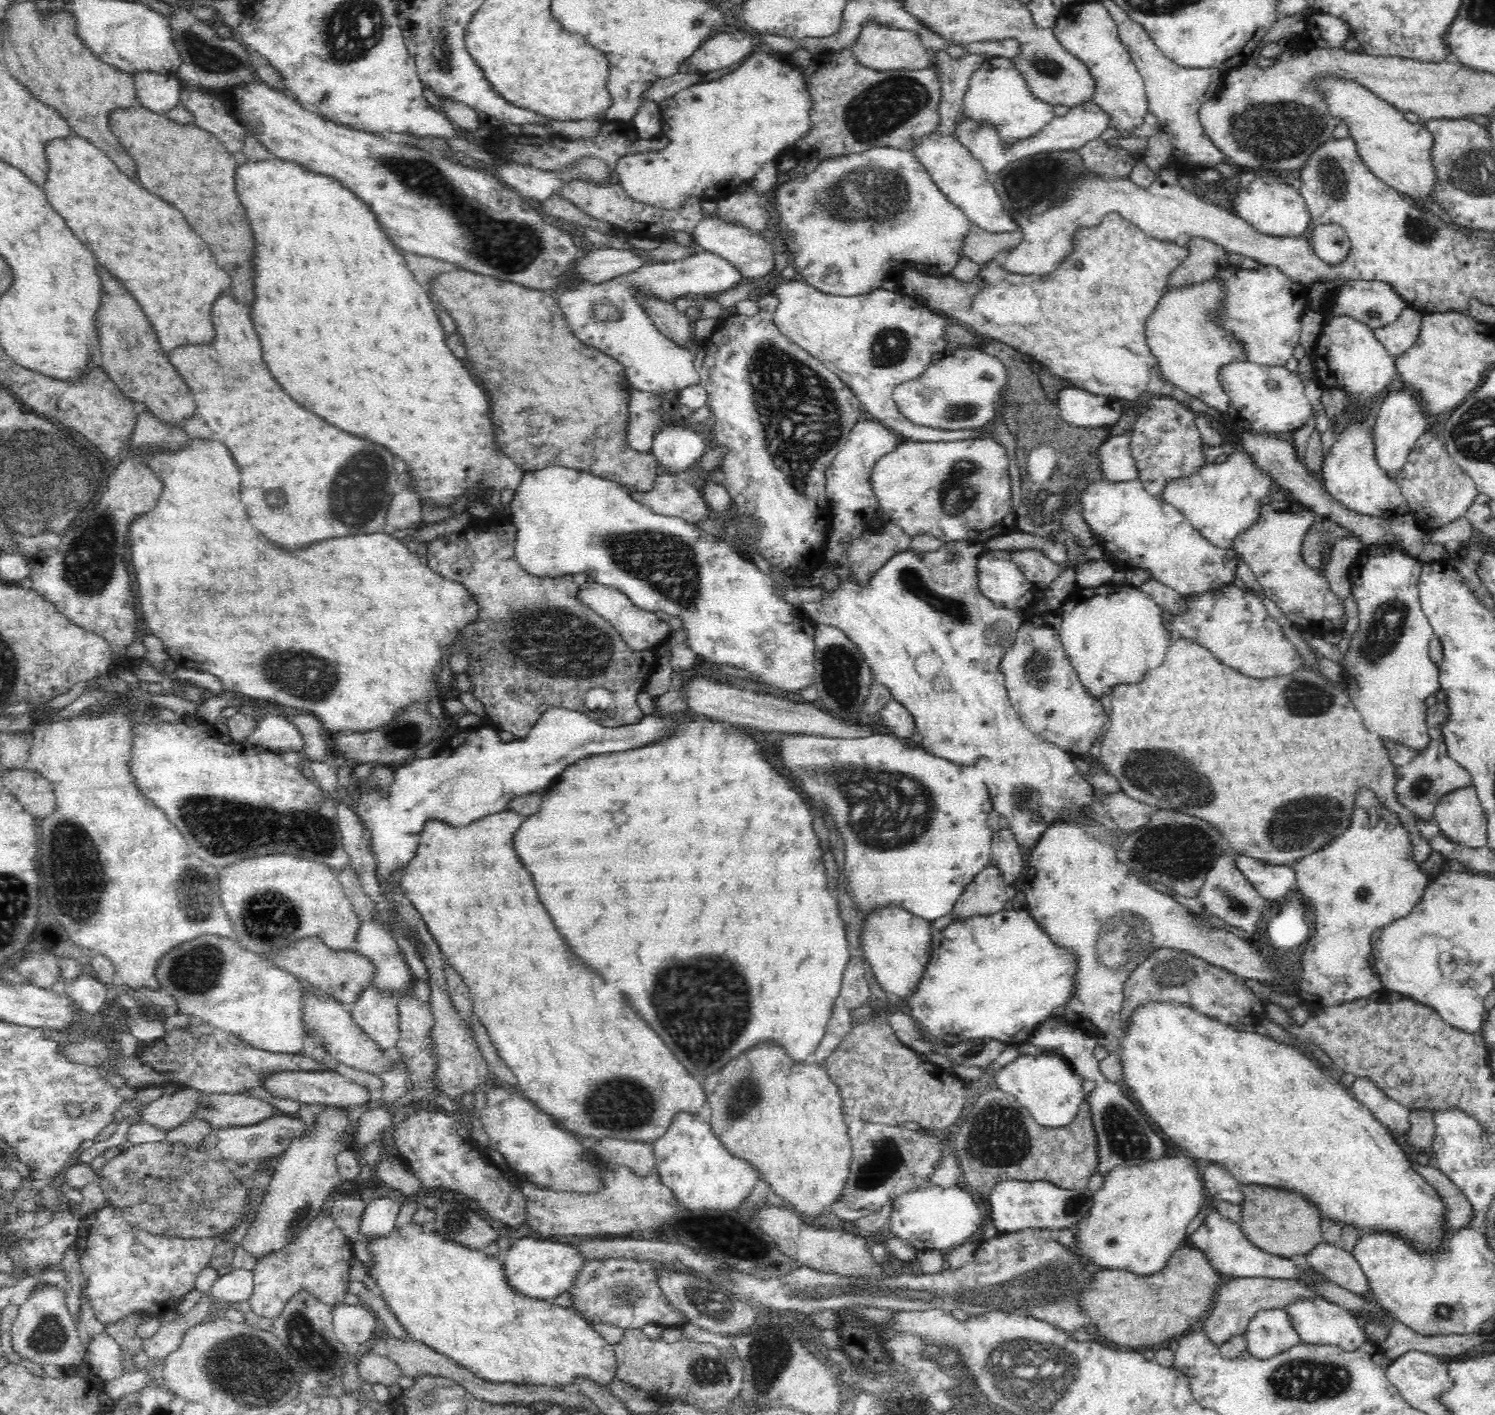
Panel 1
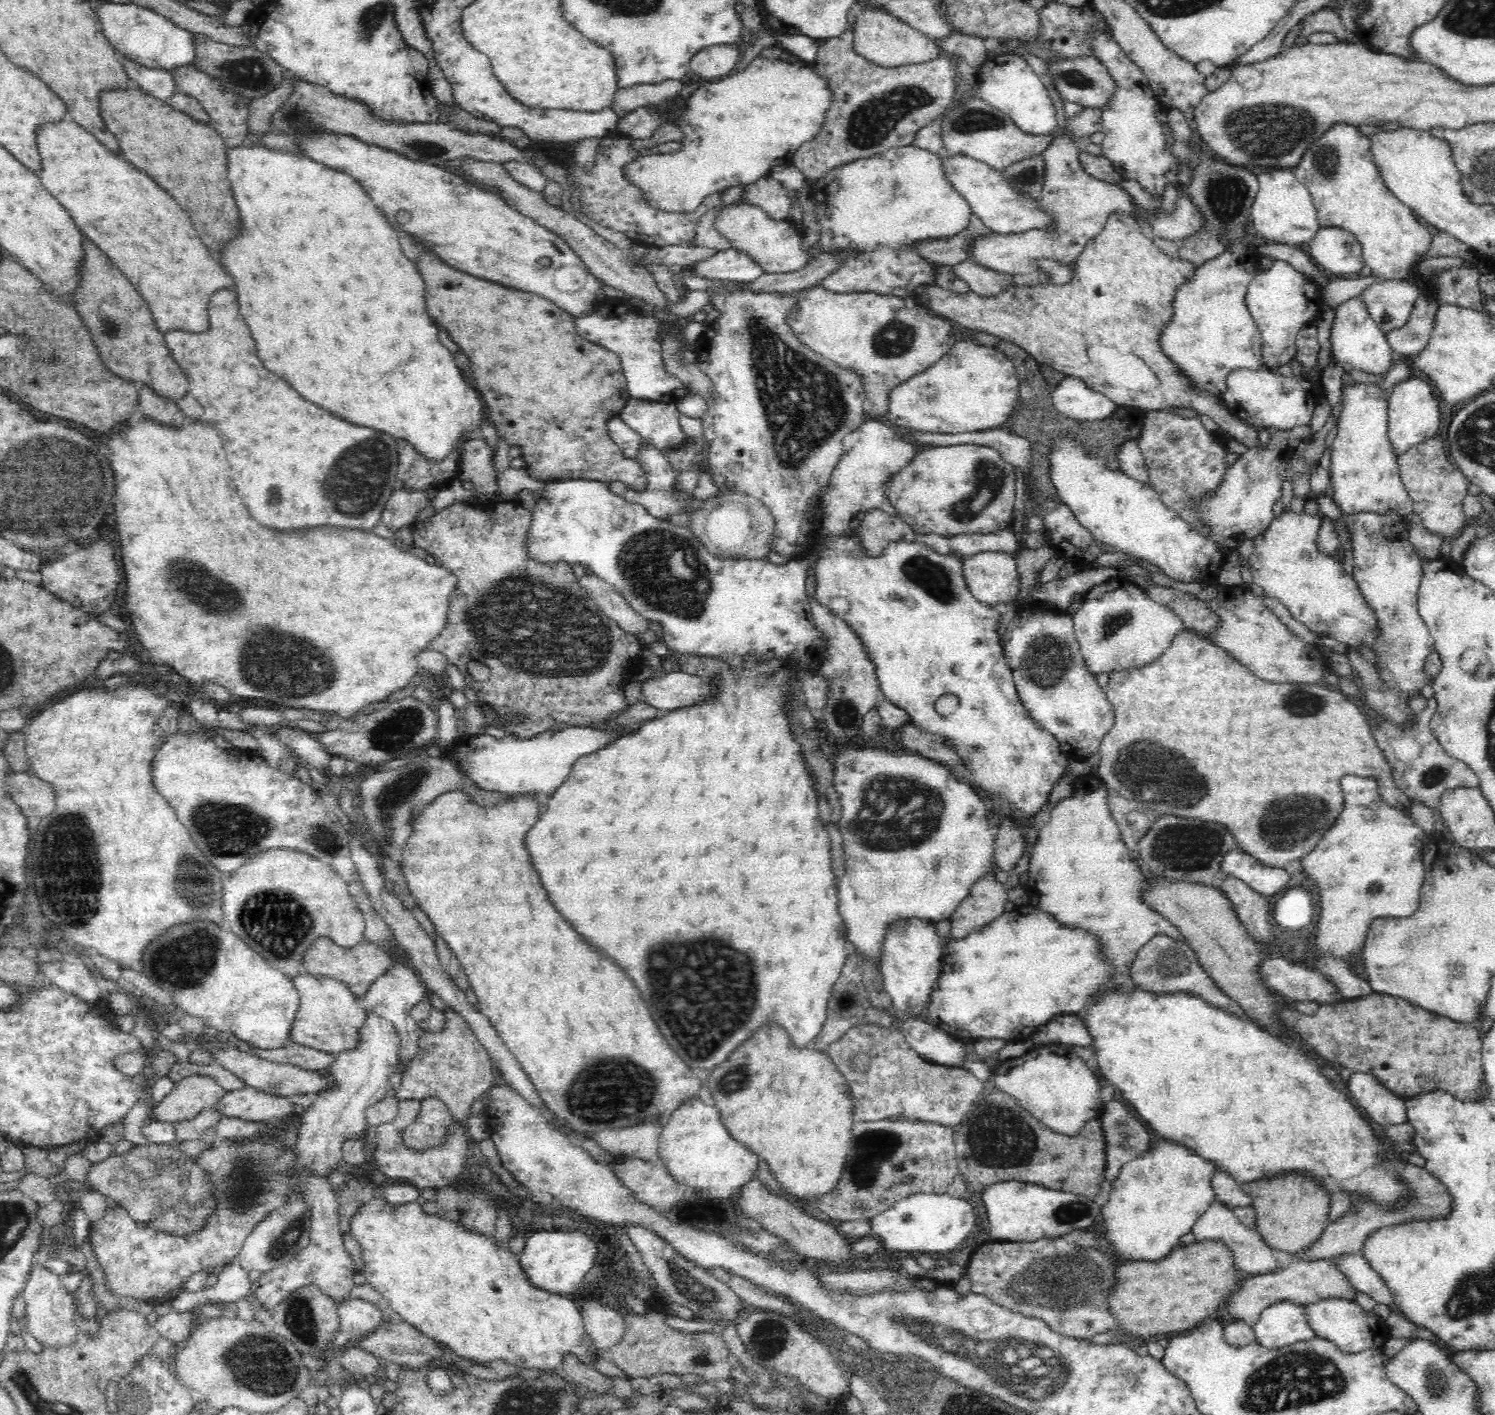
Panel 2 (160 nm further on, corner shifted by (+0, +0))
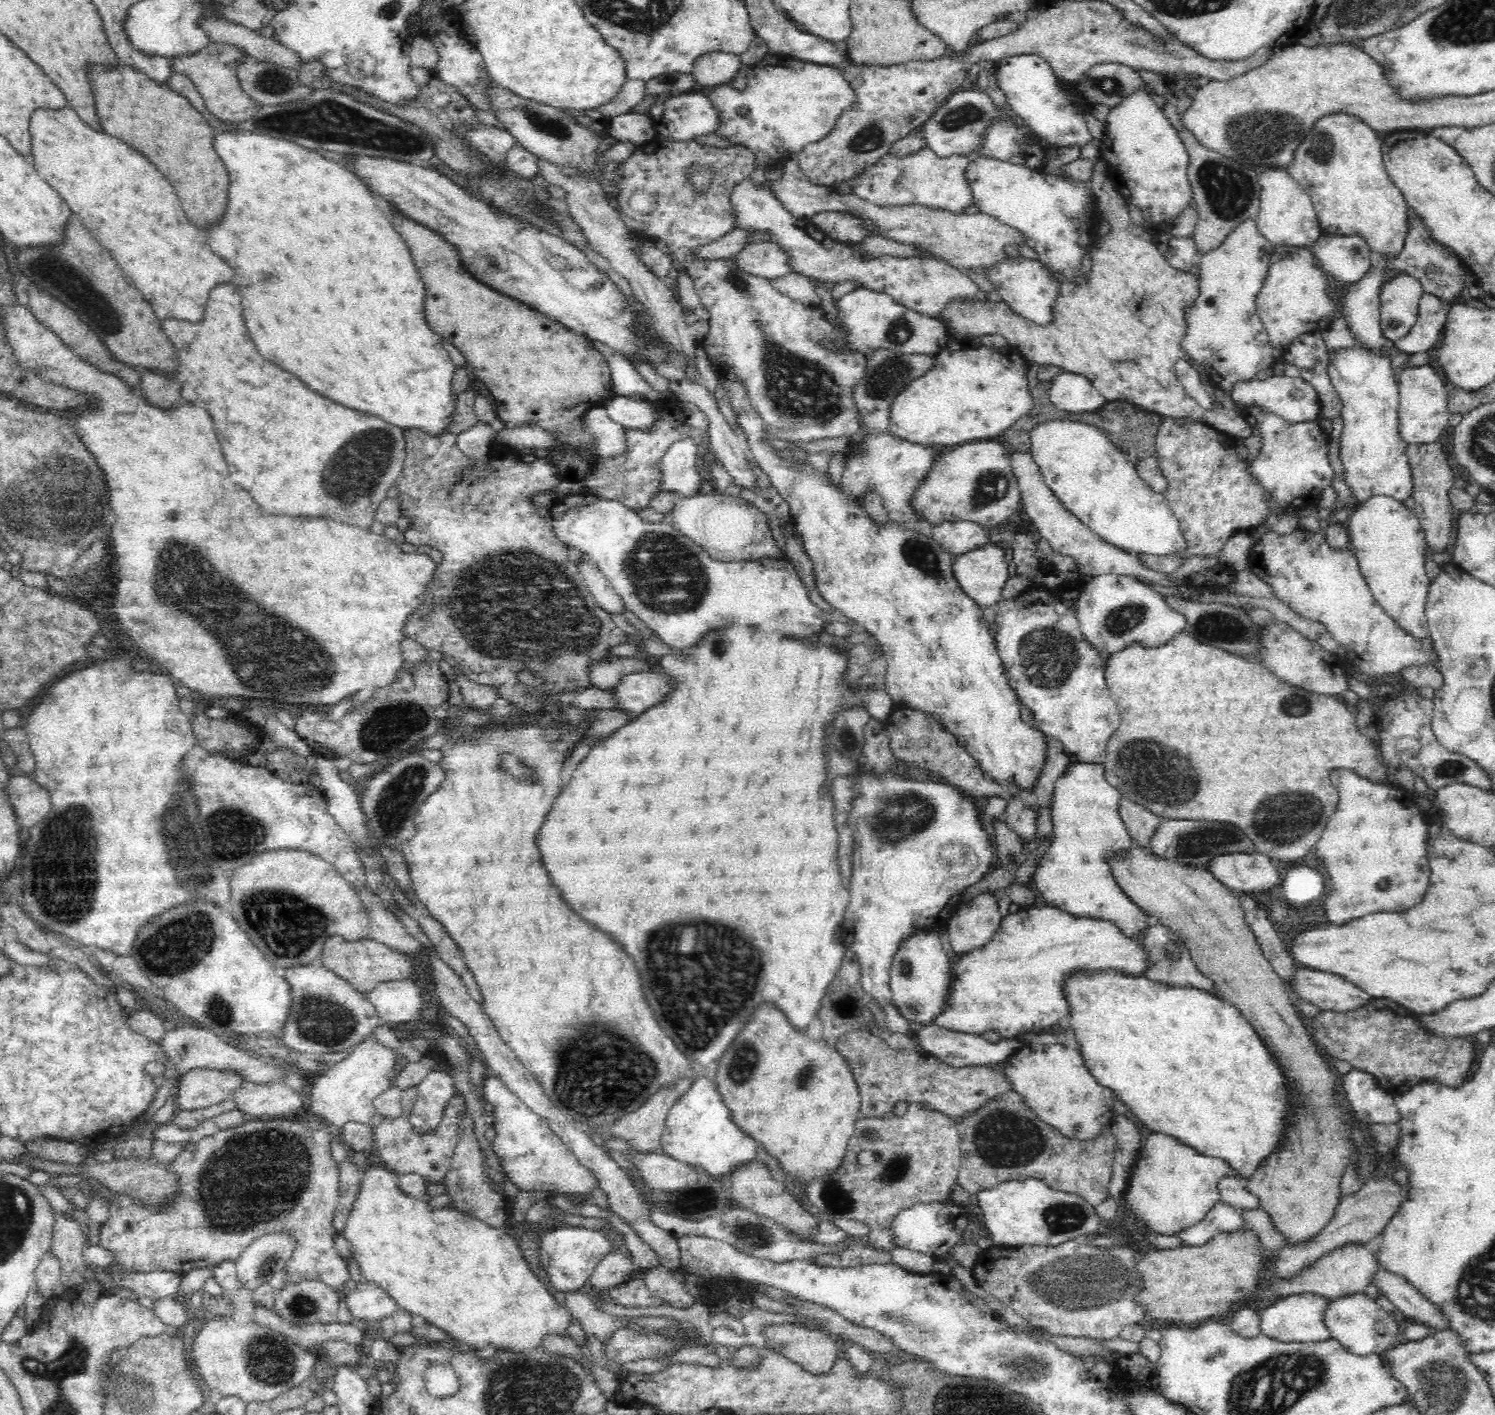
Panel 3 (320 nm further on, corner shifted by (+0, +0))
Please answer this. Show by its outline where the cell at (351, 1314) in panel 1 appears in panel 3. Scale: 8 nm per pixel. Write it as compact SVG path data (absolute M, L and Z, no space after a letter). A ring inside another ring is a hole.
M368 1280L358 1282L357 1287L346 1291L345 1295L355 1323L382 1321L398 1308L386 1290Z

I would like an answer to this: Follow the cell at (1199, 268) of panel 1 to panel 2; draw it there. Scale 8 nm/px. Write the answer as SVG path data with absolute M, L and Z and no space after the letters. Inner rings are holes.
M1189 144L1192 152L1198 157L1198 164L1192 167L1188 161L1181 162L1181 169L1188 170L1191 174L1190 183L1183 187L1183 190L1200 211L1204 226L1182 241L1179 256L1180 259L1194 263L1198 268L1203 262L1220 256L1226 250L1223 242L1225 235L1240 233L1251 221L1250 210L1259 191L1259 182L1252 172L1238 165L1231 165L1226 160L1218 160L1212 152L1204 152L1198 144Z

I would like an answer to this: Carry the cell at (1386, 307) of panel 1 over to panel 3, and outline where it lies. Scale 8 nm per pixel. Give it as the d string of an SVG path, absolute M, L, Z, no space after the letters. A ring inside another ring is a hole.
M1400 274L1382 286L1381 327L1388 340L1396 343L1410 332L1418 320L1418 306L1424 294L1420 281L1406 274Z

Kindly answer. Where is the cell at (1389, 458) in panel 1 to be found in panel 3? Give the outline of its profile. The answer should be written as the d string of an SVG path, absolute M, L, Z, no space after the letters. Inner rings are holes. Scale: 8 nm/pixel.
M1434 363L1420 367L1402 367L1397 372L1400 402L1398 418L1400 437L1408 444L1436 442L1448 424L1448 384Z

